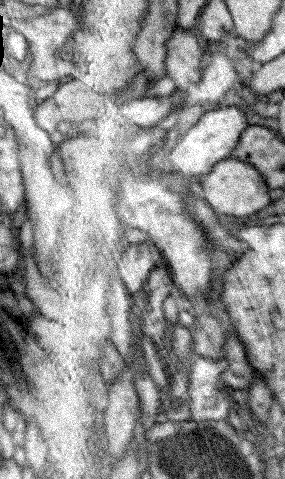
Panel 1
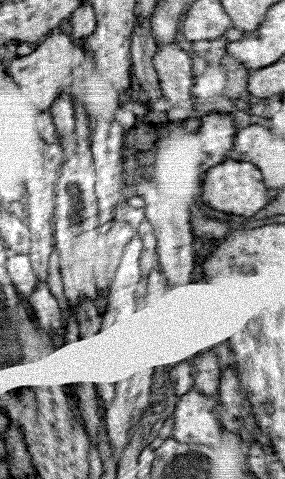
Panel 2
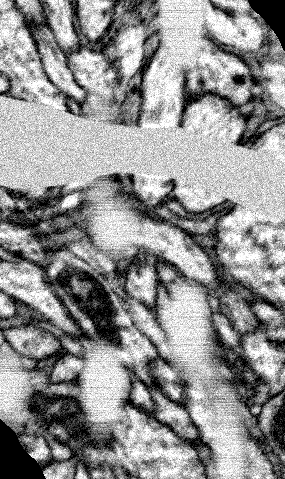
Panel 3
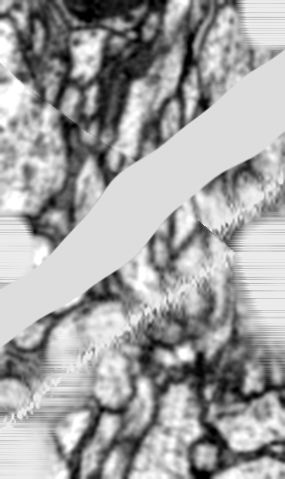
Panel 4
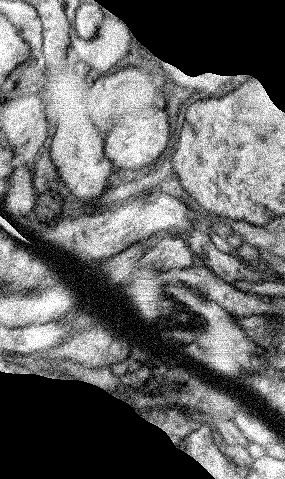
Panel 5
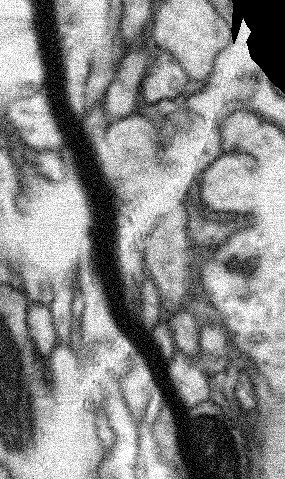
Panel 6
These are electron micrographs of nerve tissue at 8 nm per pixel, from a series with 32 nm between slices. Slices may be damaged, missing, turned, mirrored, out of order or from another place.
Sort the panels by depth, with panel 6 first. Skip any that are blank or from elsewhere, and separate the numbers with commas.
6, 2, 4, 3, 1, 5

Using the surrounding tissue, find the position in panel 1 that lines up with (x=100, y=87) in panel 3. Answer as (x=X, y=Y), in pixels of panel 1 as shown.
(x=181, y=81)

